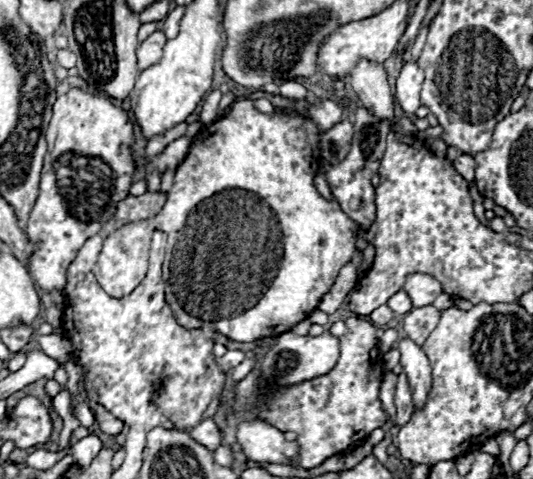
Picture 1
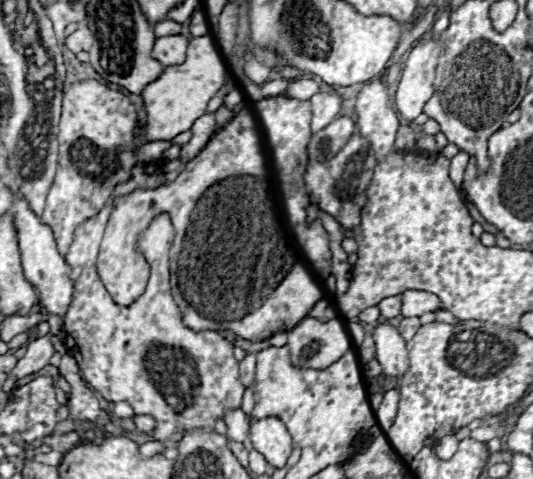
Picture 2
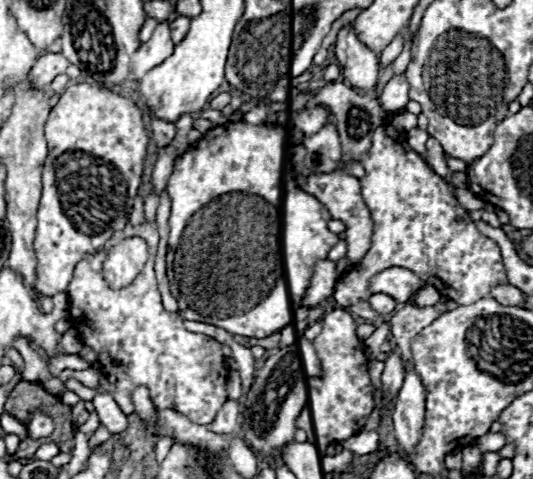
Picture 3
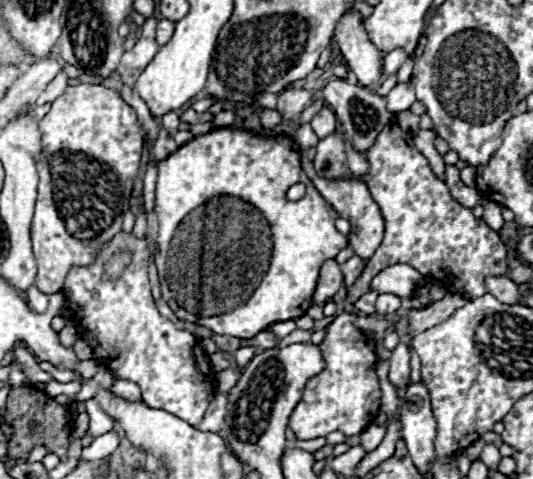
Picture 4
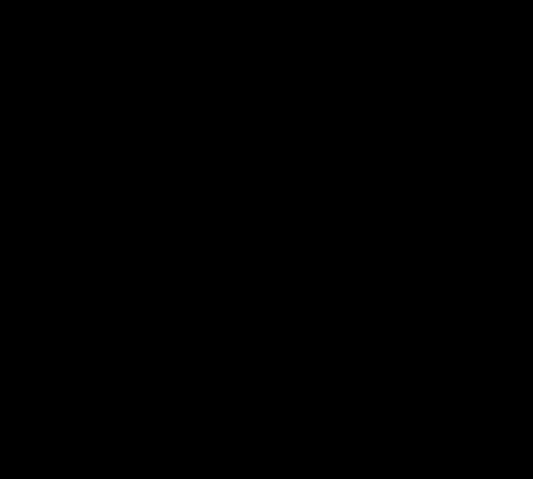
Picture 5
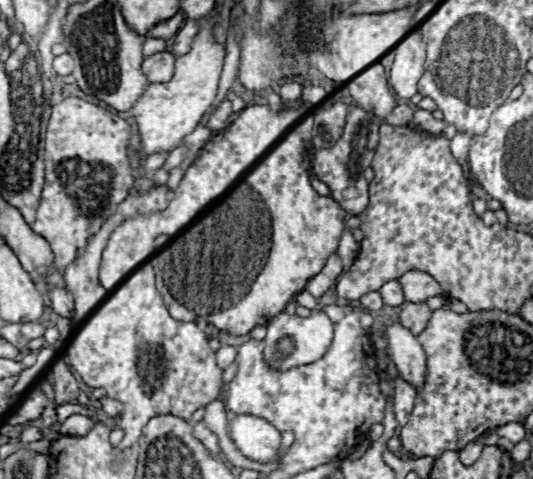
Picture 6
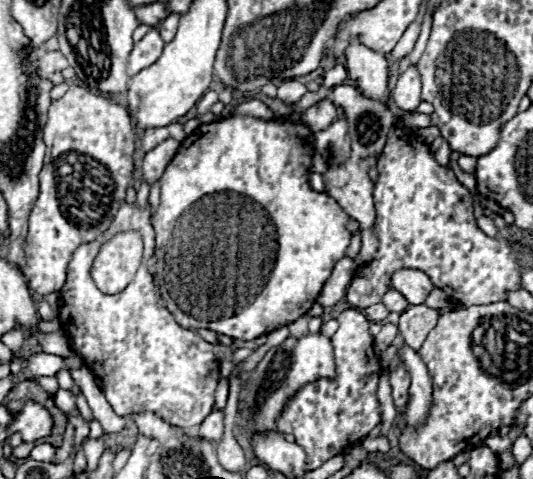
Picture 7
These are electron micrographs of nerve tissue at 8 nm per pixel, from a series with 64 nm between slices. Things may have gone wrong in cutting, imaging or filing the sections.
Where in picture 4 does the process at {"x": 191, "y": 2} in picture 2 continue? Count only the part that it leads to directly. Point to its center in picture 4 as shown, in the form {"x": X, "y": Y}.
{"x": 143, "y": 4}

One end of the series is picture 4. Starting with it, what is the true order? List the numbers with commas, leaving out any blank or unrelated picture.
4, 3, 7, 1, 6, 2

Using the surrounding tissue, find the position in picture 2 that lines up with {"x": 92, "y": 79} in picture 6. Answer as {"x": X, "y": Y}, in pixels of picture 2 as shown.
{"x": 106, "y": 59}

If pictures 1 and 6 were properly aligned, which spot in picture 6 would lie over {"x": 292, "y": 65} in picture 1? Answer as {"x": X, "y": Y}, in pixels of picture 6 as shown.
{"x": 296, "y": 68}

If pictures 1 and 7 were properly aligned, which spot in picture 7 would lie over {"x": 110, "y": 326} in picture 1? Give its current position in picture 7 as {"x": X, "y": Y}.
{"x": 107, "y": 324}

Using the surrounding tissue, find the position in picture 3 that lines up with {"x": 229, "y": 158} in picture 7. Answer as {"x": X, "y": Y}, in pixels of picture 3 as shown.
{"x": 244, "y": 157}

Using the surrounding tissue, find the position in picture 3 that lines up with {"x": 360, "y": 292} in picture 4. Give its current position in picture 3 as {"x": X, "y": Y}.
{"x": 350, "y": 293}

